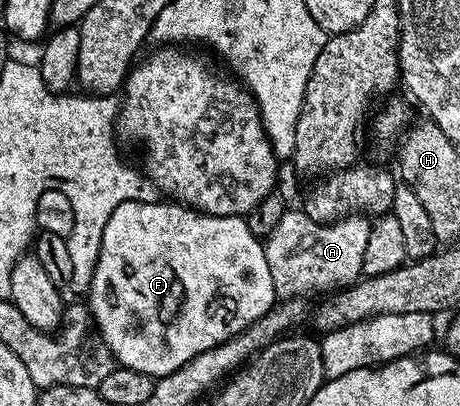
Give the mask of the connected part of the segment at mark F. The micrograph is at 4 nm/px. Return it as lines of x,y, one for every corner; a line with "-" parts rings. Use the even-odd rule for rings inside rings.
127,200
114,210
110,215
110,222
105,224
101,250
97,256
97,262
93,266
92,281
86,293
86,307
94,321
95,331
104,340
104,345
112,351
112,357
115,358
117,365
121,368
138,370
153,378
170,374
174,370
186,366
186,362
190,362
190,358
198,358
198,354
234,338
234,334
238,334
242,330
246,330
246,326
258,322
258,318
262,318
262,314
266,314
278,300
274,290
274,278
270,278
270,266
266,266
266,254
261,237
250,234
250,226
245,217
211,216
179,202
160,203

